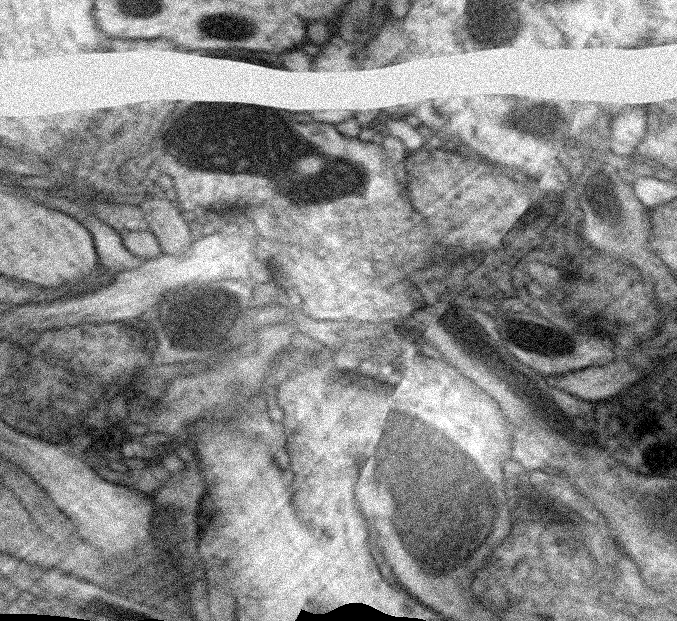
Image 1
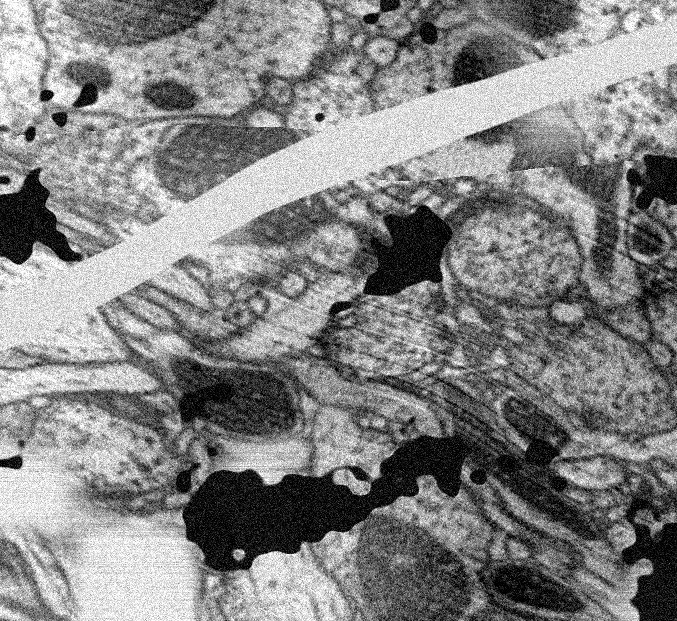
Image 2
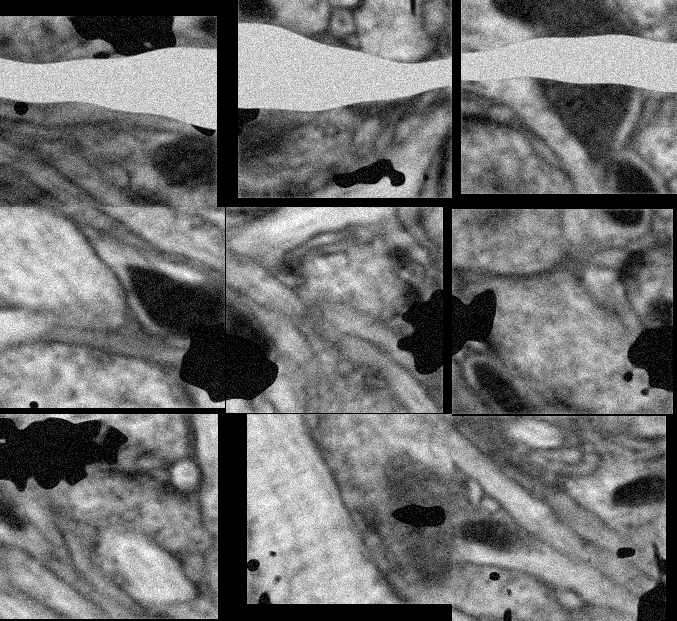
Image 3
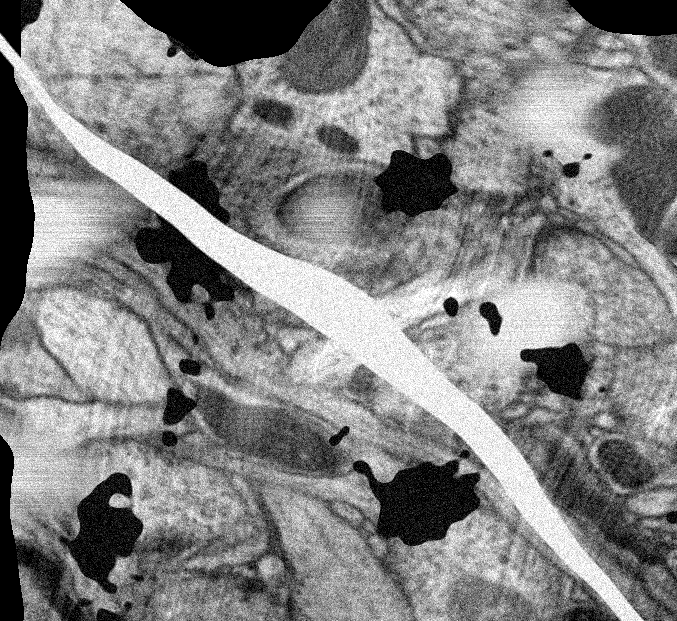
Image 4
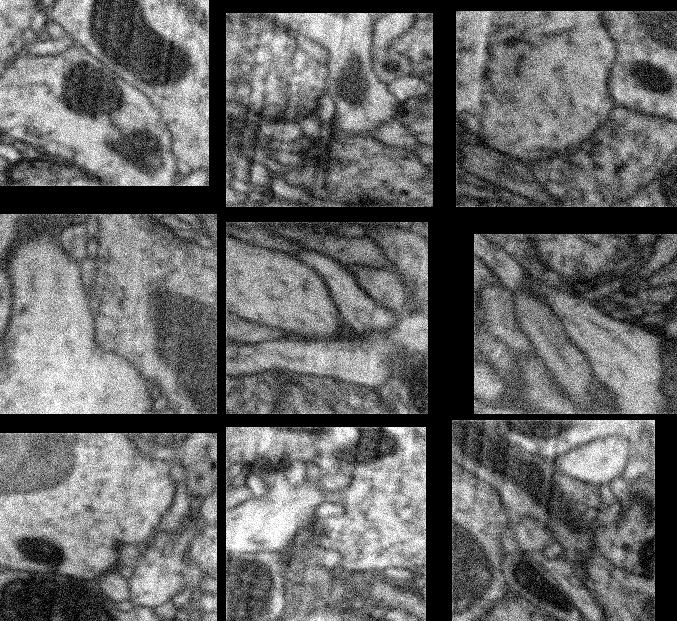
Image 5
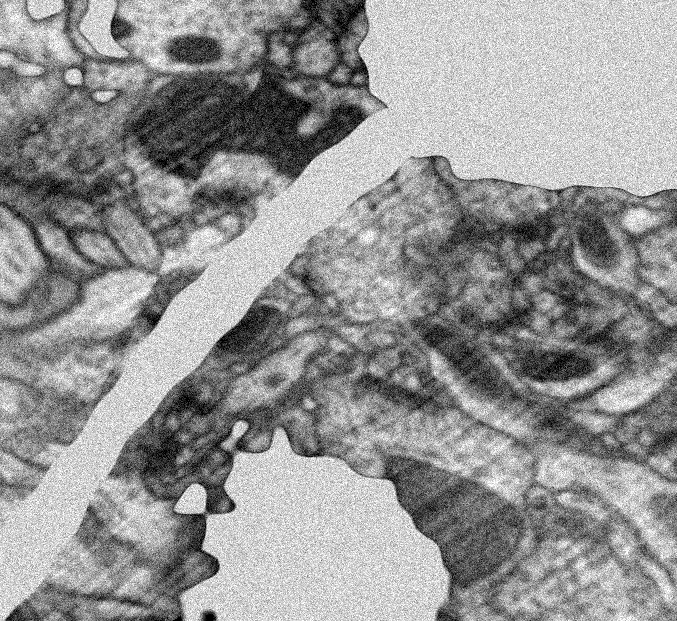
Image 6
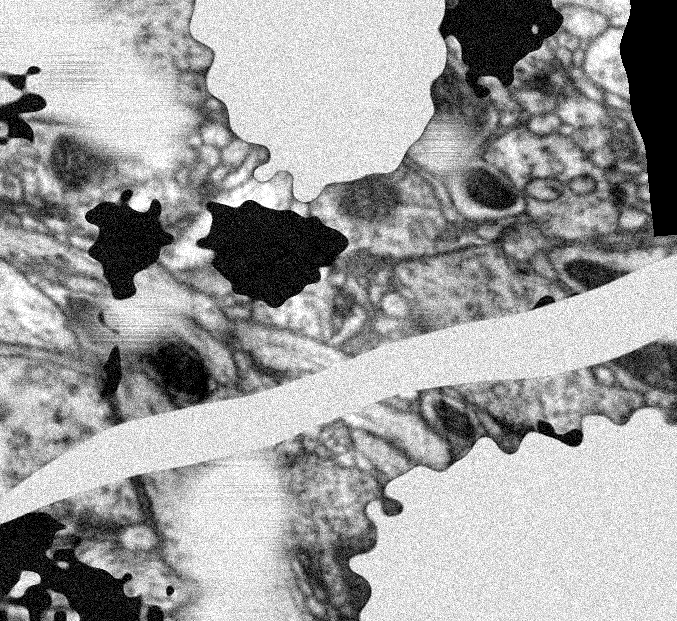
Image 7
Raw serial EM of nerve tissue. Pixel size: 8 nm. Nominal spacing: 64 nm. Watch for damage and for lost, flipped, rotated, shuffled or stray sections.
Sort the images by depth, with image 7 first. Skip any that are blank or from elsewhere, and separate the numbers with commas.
7, 3, 4, 2, 5, 1, 6

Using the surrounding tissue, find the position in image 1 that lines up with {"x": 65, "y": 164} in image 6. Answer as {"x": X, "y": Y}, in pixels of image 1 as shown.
{"x": 117, "y": 180}

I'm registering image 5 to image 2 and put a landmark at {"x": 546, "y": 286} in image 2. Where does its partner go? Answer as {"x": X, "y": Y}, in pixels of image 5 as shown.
{"x": 298, "y": 103}

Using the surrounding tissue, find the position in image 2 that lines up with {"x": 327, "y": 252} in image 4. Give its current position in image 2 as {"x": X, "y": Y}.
{"x": 235, "y": 254}

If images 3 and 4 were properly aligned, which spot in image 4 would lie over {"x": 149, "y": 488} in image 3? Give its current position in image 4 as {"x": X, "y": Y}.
{"x": 234, "y": 586}

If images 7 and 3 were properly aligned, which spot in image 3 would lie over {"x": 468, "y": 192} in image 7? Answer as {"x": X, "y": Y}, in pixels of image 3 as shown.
{"x": 609, "y": 189}

